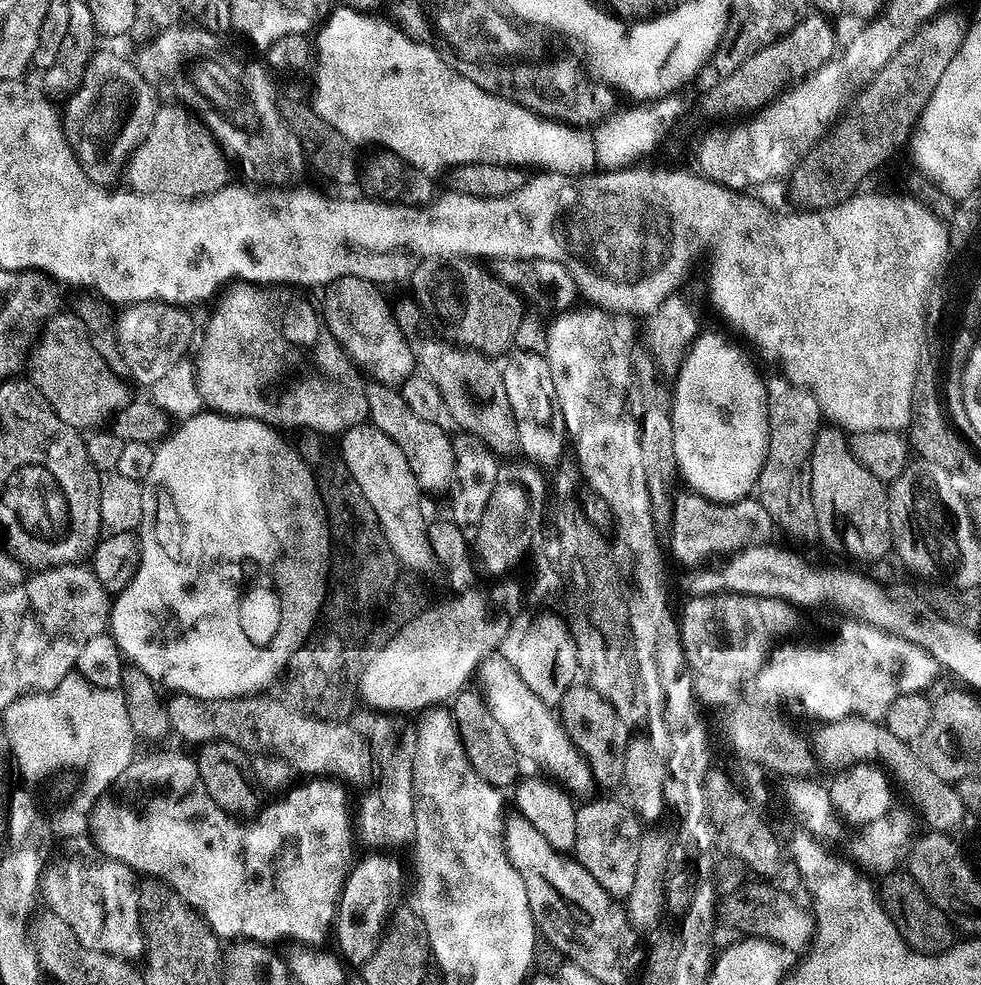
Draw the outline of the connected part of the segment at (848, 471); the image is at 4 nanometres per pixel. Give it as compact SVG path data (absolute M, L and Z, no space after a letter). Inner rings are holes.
M835 426L821 427L814 438L814 450L810 458L810 494L814 498L819 543L824 543L836 552L845 552L856 560L880 560L887 552L889 555L893 551L885 485L854 458L849 437Z

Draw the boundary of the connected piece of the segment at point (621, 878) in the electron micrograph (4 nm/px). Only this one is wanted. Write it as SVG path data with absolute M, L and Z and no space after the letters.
M606 800L598 804L584 802L576 809L577 836L574 847L575 859L614 898L625 898L634 885L634 874L638 863L639 842L642 824L627 807Z

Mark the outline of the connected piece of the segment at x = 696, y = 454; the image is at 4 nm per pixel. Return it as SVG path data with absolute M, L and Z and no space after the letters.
M701 333L692 341L688 354L684 357L684 362L680 367L680 374L674 381L674 387L676 387L676 393L672 396L670 411L672 413L672 425L674 426L674 458L676 459L679 479L683 483L685 480L688 483L687 487L695 492L697 496L704 496L705 499L711 500L714 504L734 504L737 501L751 497L768 449L768 389L765 381L763 379L760 381L755 366L750 361L744 360L743 354L724 337Z

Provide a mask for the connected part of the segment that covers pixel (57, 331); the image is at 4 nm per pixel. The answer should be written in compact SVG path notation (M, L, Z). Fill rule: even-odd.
M61 310L56 313L35 345L30 368L31 364L32 376L36 379L34 388L39 399L49 404L54 414L58 414L58 418L62 418L62 422L71 428L99 429L99 424L109 419L108 424L129 404L130 391L124 385L125 381L114 375L102 358L98 358L94 346L90 346L90 334L75 311Z

